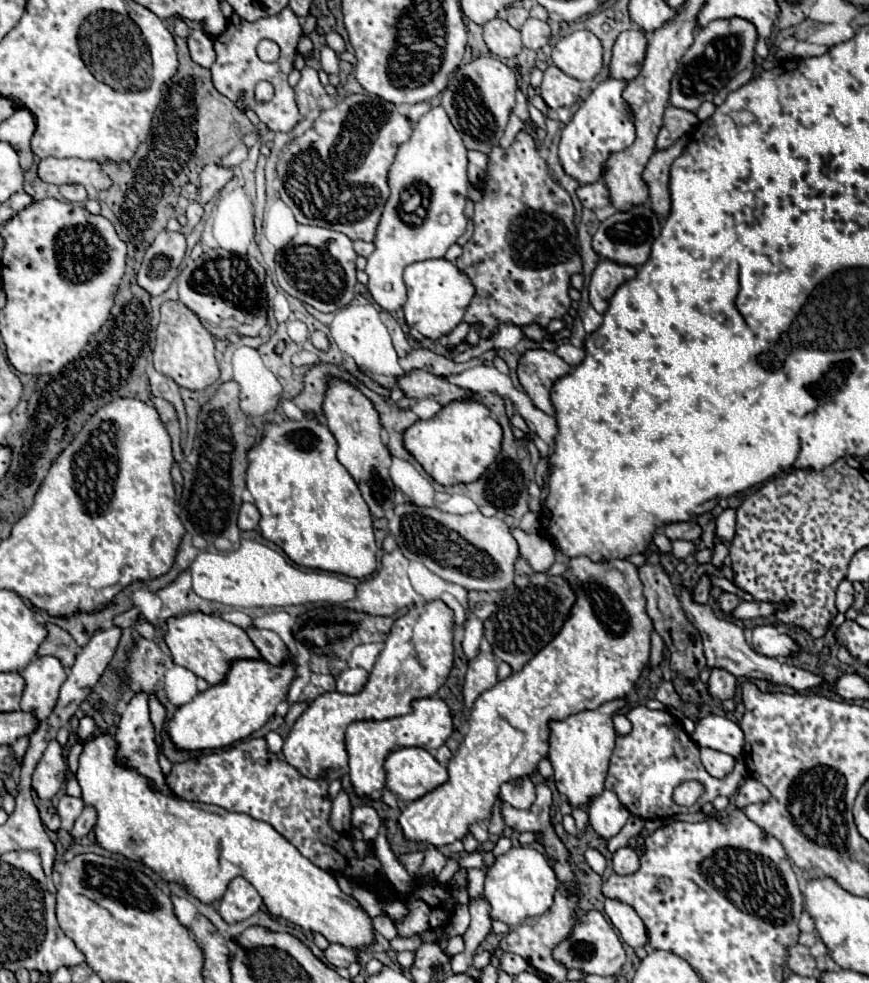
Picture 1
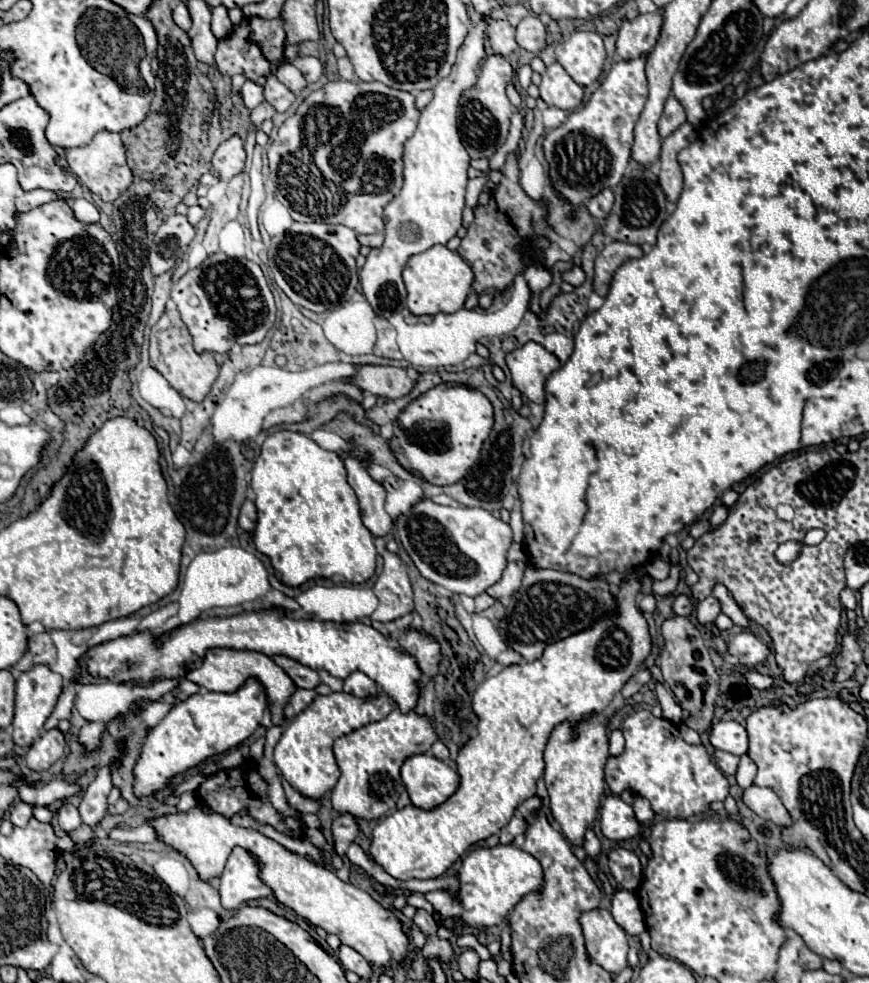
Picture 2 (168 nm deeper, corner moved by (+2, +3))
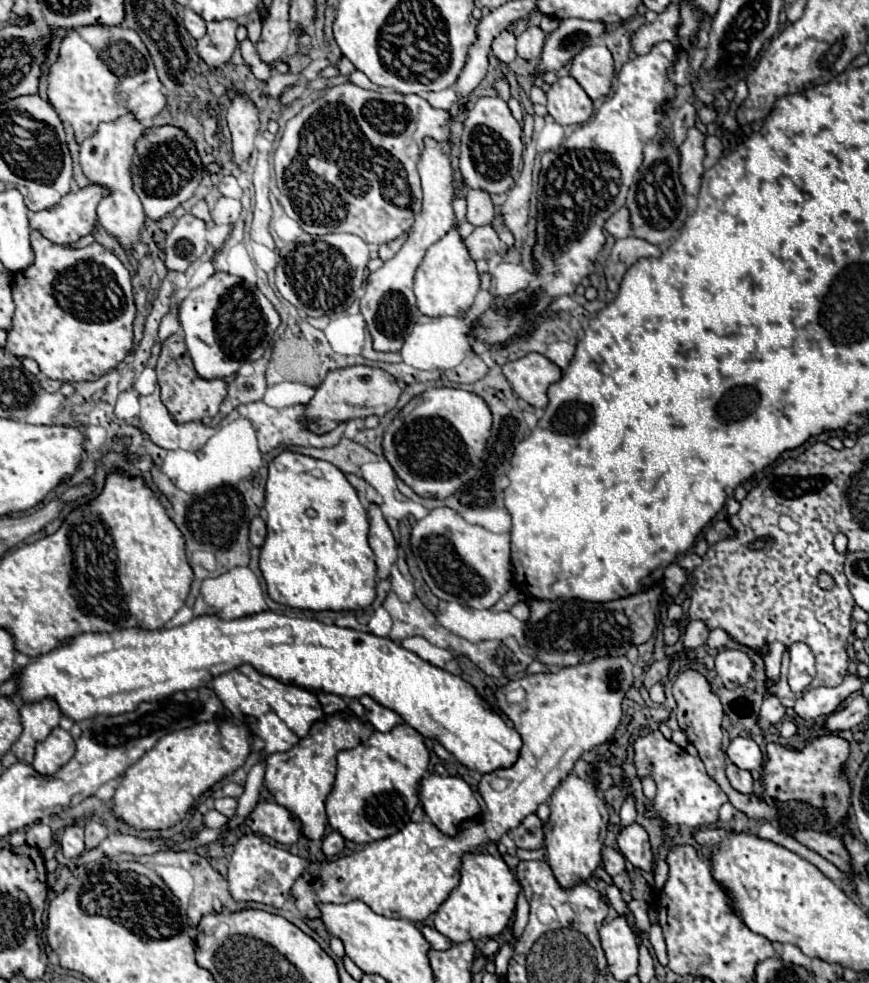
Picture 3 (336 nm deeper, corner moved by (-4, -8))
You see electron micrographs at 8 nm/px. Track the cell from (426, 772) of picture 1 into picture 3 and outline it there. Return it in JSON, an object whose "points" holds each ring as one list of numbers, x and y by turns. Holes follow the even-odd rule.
{"points":[[427,775,421,781,421,805,433,825,449,837,459,833,461,823,481,817,481,807,471,787,459,777]]}

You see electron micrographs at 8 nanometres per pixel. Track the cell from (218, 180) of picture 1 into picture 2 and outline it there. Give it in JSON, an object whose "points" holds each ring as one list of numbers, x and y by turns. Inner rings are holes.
{"points":[[237,136,225,140,213,154,211,170,221,178,221,182,229,182,235,174,239,174,245,166,245,150]]}

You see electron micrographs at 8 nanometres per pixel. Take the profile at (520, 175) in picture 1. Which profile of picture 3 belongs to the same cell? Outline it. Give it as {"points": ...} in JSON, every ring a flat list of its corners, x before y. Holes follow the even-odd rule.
{"points":[[477,227,465,239,465,245,473,259,489,259,491,255,501,253,501,243,497,243,497,237,493,235,491,227]]}

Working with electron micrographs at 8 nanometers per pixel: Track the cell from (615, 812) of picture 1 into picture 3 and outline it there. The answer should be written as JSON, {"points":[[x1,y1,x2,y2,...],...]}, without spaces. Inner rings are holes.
{"points":[[633,823,625,829,621,829,619,837,617,837,617,845,621,849,621,853,639,869,643,871,653,871,653,851,651,851,651,843,647,837,647,831]]}

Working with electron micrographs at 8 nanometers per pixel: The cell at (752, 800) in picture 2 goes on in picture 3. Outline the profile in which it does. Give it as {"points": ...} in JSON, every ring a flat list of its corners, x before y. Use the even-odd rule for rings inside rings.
{"points":[[793,827,791,831,795,833,795,839,799,843,817,851,821,857,831,861,843,873,849,871,849,851,845,851,845,845,841,839,835,839,835,837,825,835,825,833,817,833,813,829,795,829]]}

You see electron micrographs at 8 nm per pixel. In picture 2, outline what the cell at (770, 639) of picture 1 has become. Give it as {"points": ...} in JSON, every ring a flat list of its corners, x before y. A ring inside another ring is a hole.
{"points":[[743,630,731,638,729,654,739,656,741,666,755,666,769,656,769,646,763,644,763,640,757,634]]}

